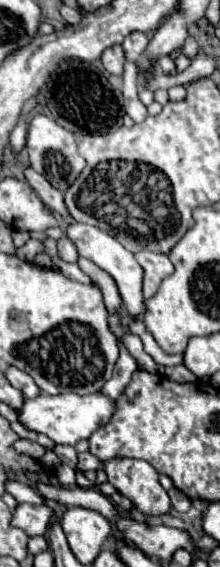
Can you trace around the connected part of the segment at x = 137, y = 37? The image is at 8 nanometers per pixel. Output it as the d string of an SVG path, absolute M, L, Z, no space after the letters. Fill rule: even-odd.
M133 31L125 41L123 41L123 51L125 51L125 59L137 63L137 57L141 57L141 53L145 51L149 39L145 33L141 31Z

